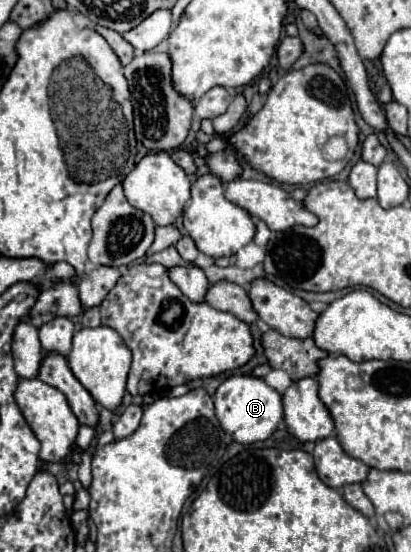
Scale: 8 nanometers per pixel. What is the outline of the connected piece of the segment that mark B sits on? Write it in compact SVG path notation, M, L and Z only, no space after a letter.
M234 374L226 378L214 392L214 406L216 406L216 418L222 430L228 432L240 444L252 444L252 442L270 438L284 416L282 396L274 388L270 388L264 380L254 376Z

